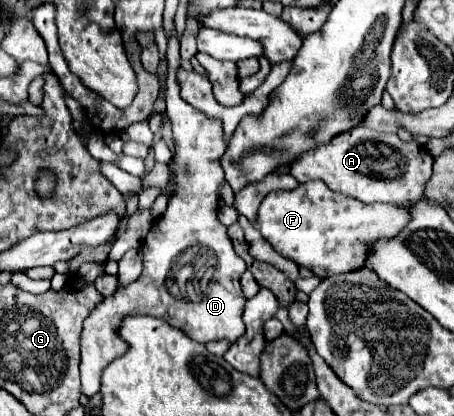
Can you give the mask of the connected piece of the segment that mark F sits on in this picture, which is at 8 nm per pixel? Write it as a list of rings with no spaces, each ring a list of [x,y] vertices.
[[[308,181],[308,183],[300,183],[296,189],[290,191],[286,189],[270,191],[260,205],[256,227],[278,253],[296,261],[298,265],[312,269],[318,277],[326,277],[328,273],[344,273],[344,271],[360,269],[364,263],[364,253],[368,253],[368,245],[376,241],[376,237],[394,237],[408,223],[408,207],[410,205],[402,205],[402,207],[364,205],[356,199],[334,193],[324,181]]]

